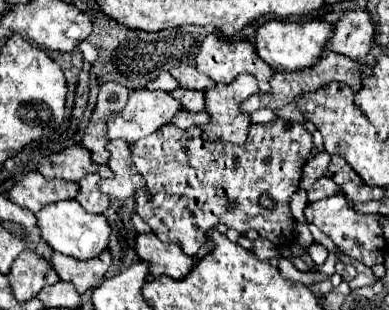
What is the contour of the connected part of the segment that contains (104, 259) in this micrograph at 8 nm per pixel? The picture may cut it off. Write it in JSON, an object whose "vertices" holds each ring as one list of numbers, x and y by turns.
{"vertices":[[106,250,92,260,76,260,60,252,54,254,54,270,62,280,72,282,78,294,94,290,102,282,110,264,112,264,112,254]]}

